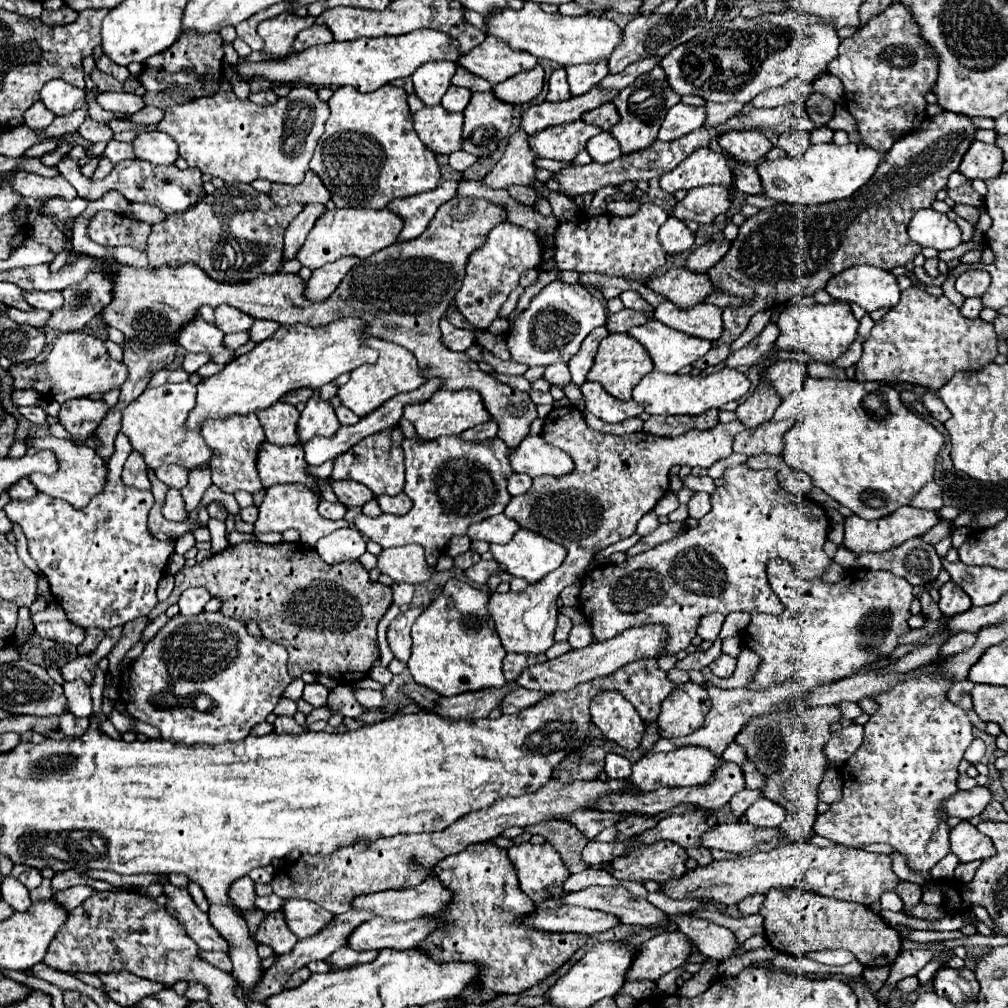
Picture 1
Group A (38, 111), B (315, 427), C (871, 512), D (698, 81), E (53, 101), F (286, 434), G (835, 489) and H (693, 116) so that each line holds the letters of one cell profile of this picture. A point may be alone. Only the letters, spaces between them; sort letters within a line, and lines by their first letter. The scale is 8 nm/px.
A
B
C G
D
E
F
H

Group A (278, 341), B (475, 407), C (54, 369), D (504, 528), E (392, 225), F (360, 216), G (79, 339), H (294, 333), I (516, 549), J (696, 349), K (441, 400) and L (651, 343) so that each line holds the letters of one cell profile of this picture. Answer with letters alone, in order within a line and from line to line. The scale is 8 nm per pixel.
A H
B K
C G
D
E F
I
J L

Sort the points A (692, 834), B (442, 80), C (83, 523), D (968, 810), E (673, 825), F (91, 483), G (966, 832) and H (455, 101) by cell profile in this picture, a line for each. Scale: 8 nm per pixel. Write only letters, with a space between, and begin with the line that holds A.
A E
B
C
D
F
G
H

